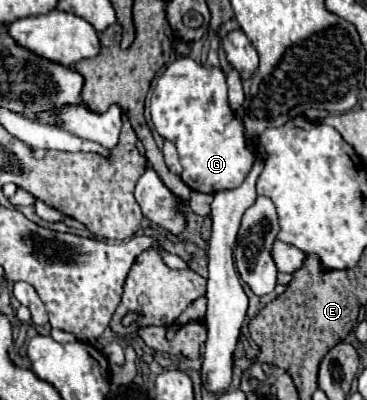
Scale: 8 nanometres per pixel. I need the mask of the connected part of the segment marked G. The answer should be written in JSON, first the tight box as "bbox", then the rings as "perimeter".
{"bbox":[151,56,253,192],"perimeter":[[[189,56],[177,58],[157,80],[151,96],[151,120],[163,140],[175,144],[183,174],[181,180],[197,192],[237,188],[253,166],[253,152],[245,146],[241,120],[227,104],[227,84],[221,68],[207,68]]]}

